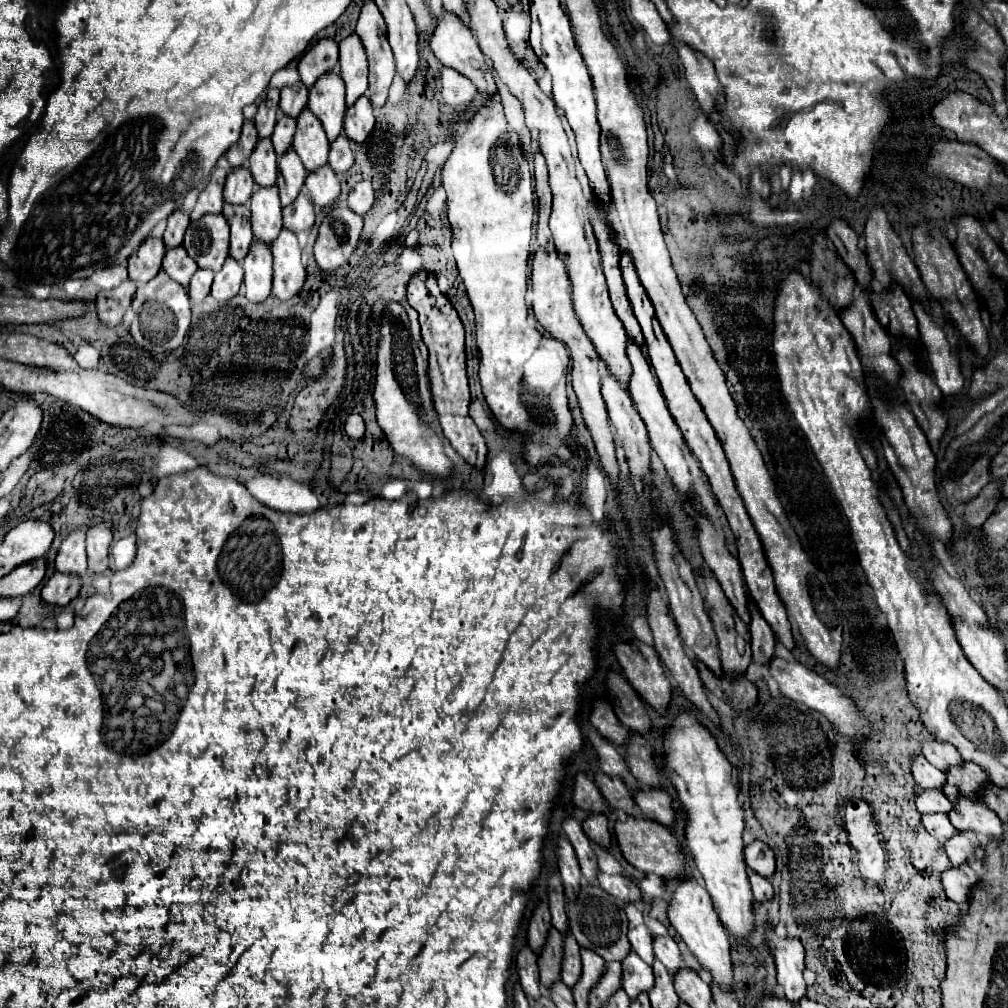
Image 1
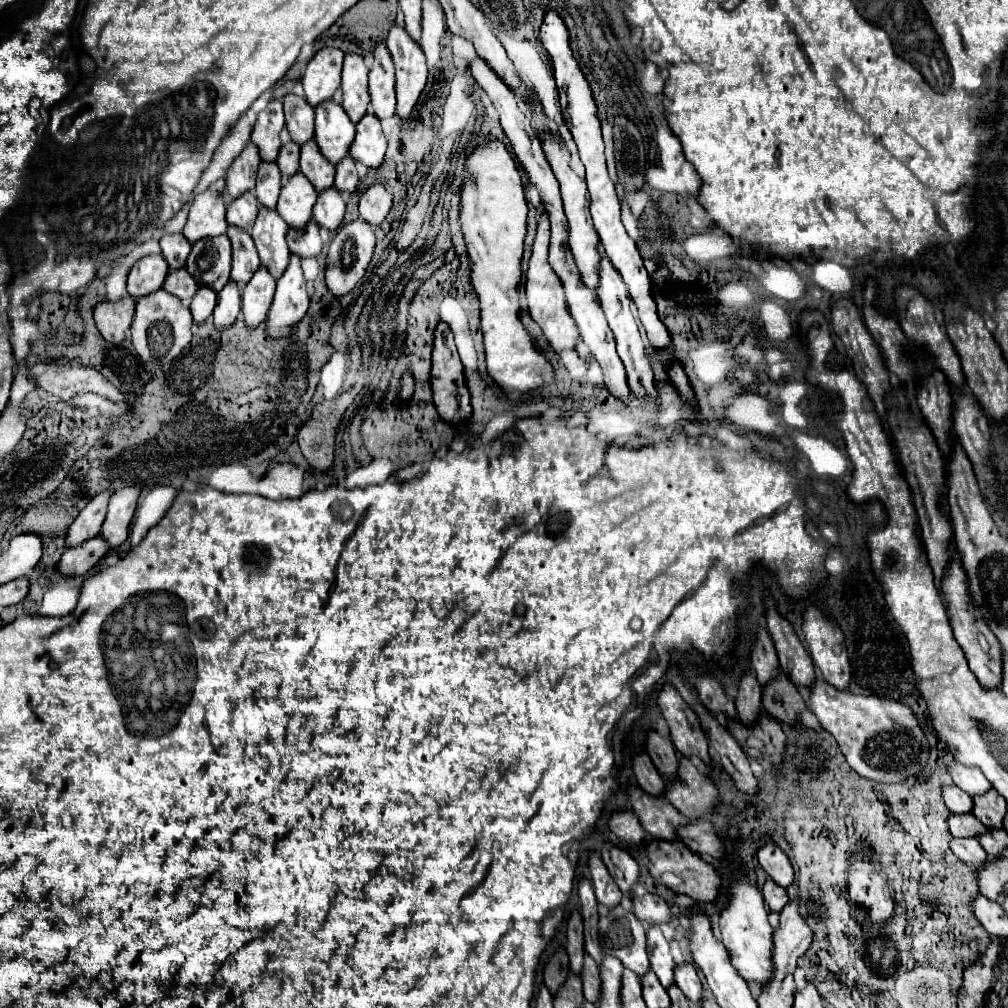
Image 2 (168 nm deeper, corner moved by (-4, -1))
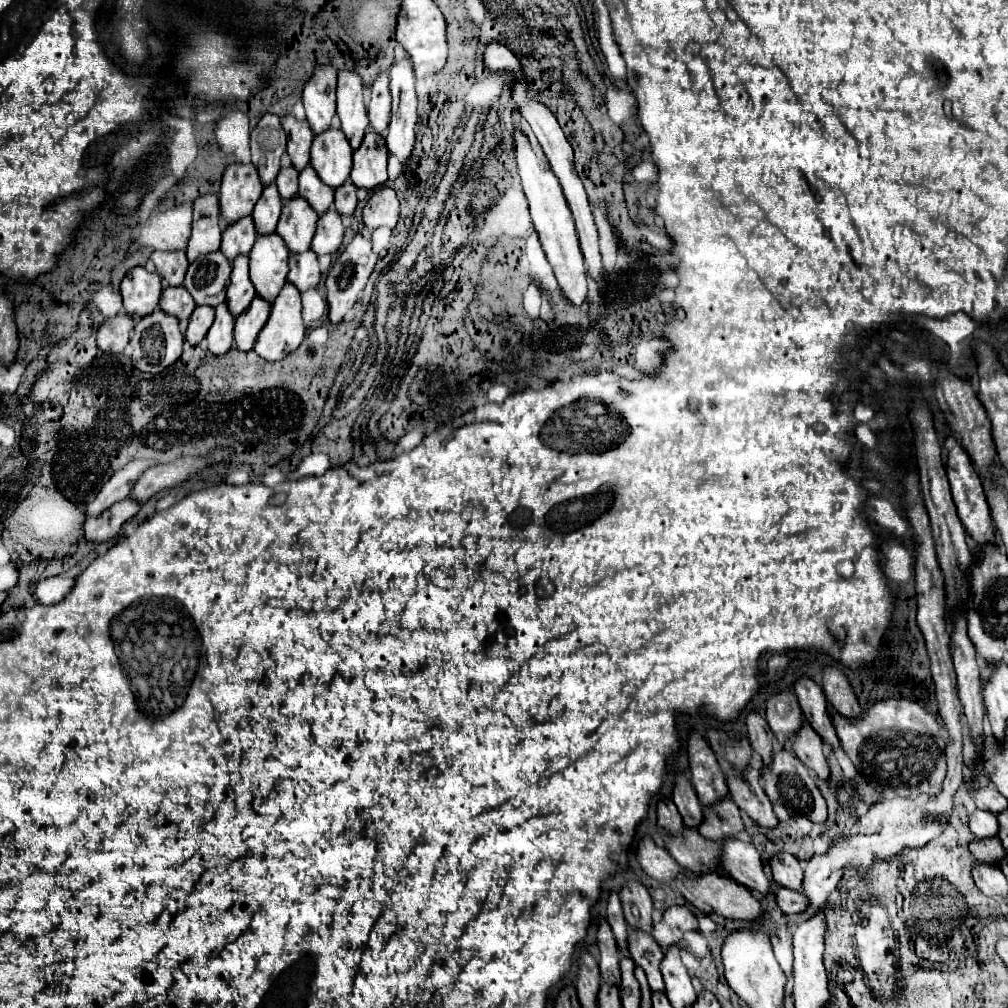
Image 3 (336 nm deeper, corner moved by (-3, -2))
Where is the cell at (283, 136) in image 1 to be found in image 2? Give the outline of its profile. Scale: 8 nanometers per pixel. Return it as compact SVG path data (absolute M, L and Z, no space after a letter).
M292 141L280 149L280 155L276 159L278 169L284 177L292 177L298 173L298 161L300 161L300 147Z

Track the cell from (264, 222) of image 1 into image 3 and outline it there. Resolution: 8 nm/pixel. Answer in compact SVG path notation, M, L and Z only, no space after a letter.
M267 234L257 236L253 248L251 248L251 282L255 284L255 290L261 298L273 302L279 290L285 284L287 278L287 246L283 240L279 240L279 234Z

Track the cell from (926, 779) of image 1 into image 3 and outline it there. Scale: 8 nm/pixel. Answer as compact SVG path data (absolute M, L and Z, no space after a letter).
M975 810L973 814L969 814L969 828L977 838L989 838L989 836L997 836L997 818L991 812L983 812L983 810Z

